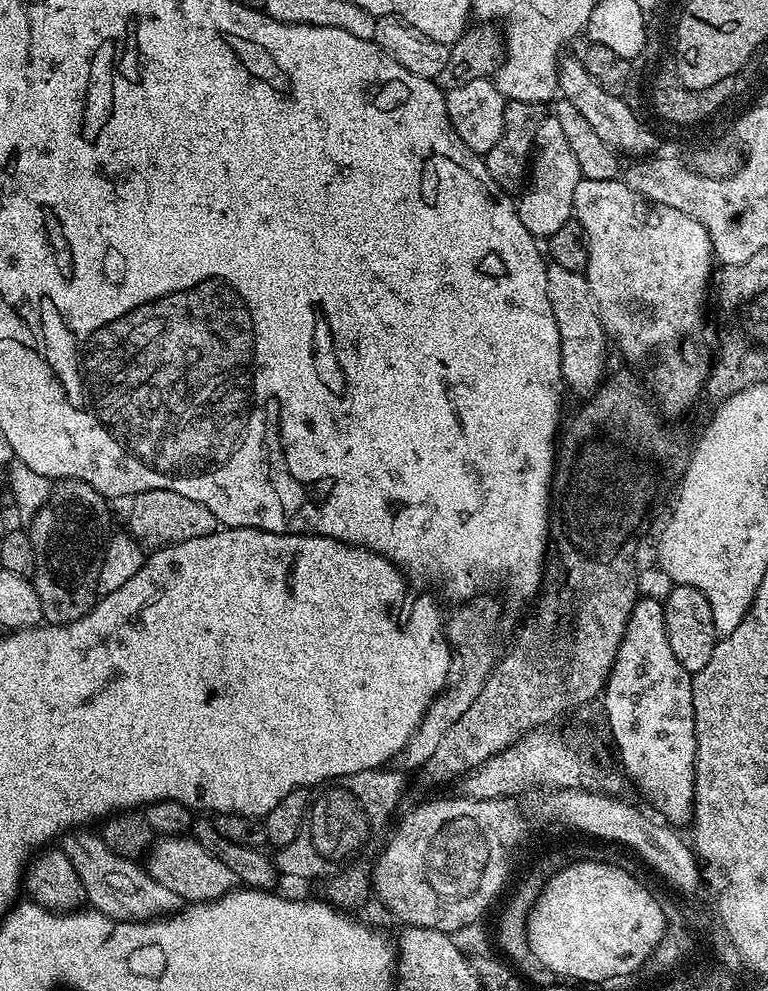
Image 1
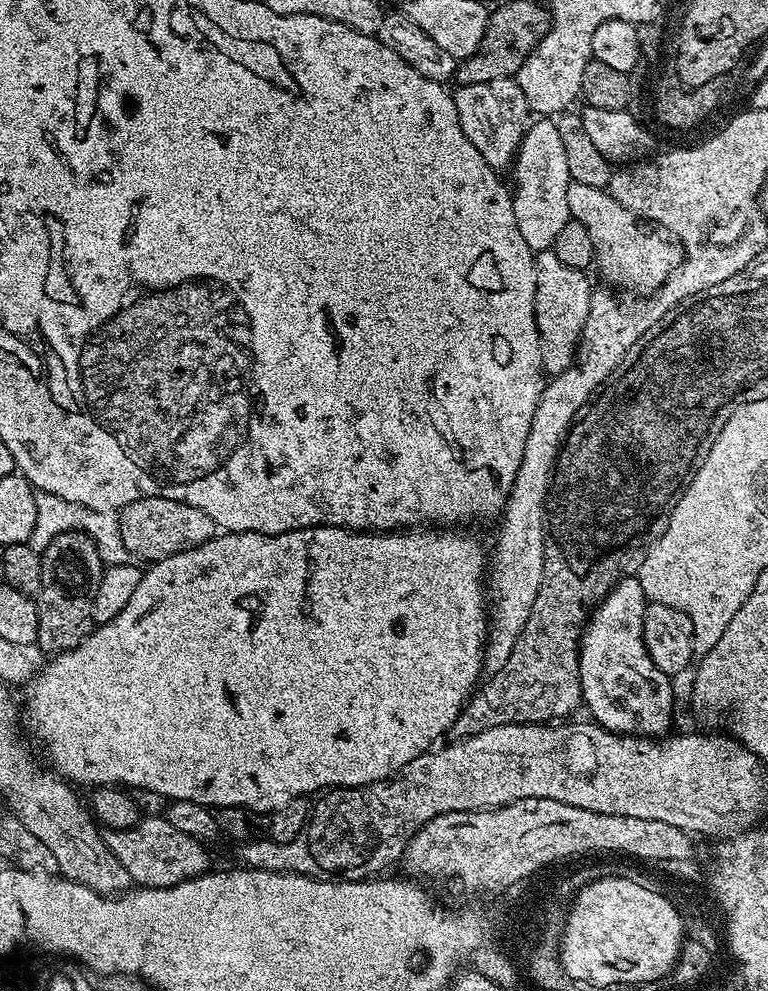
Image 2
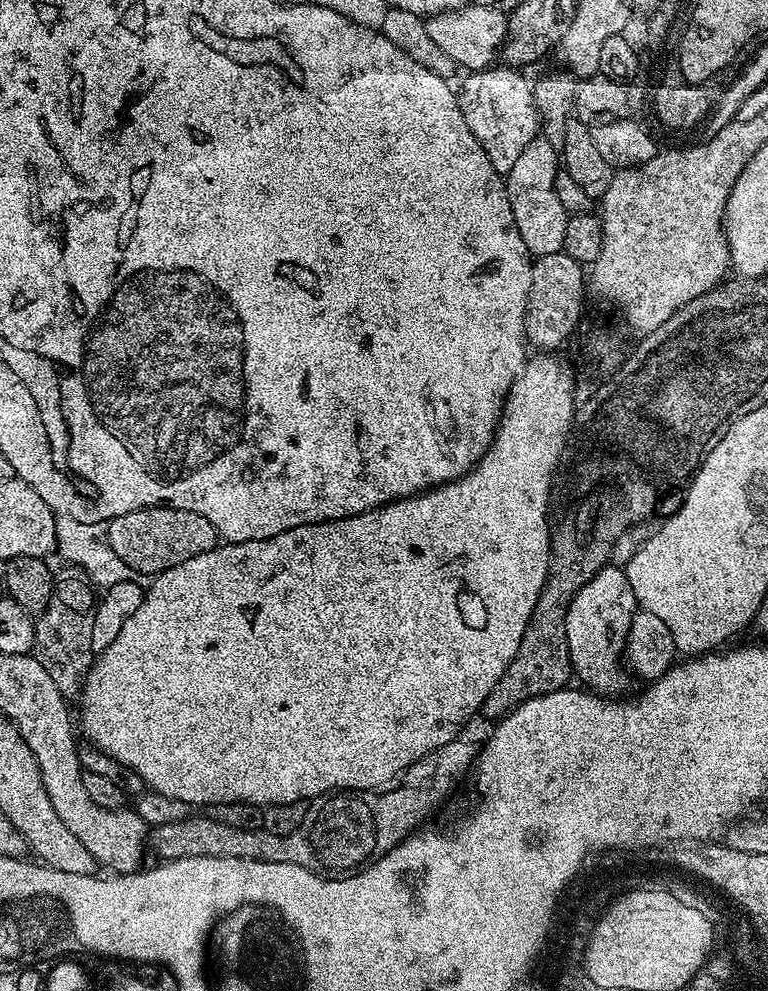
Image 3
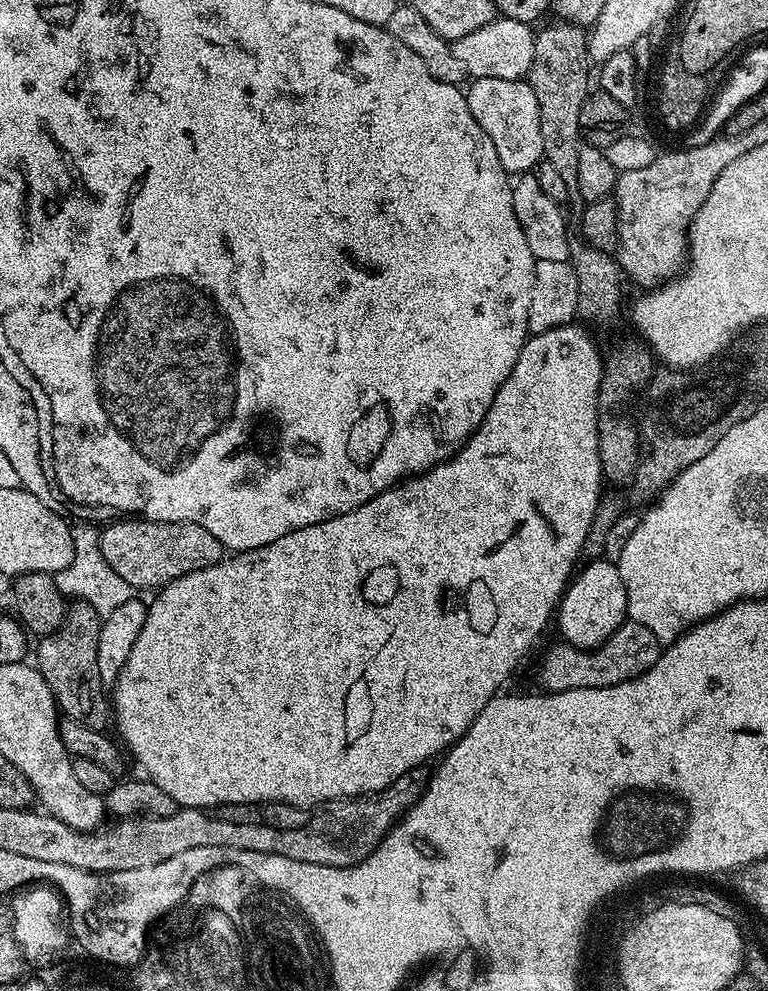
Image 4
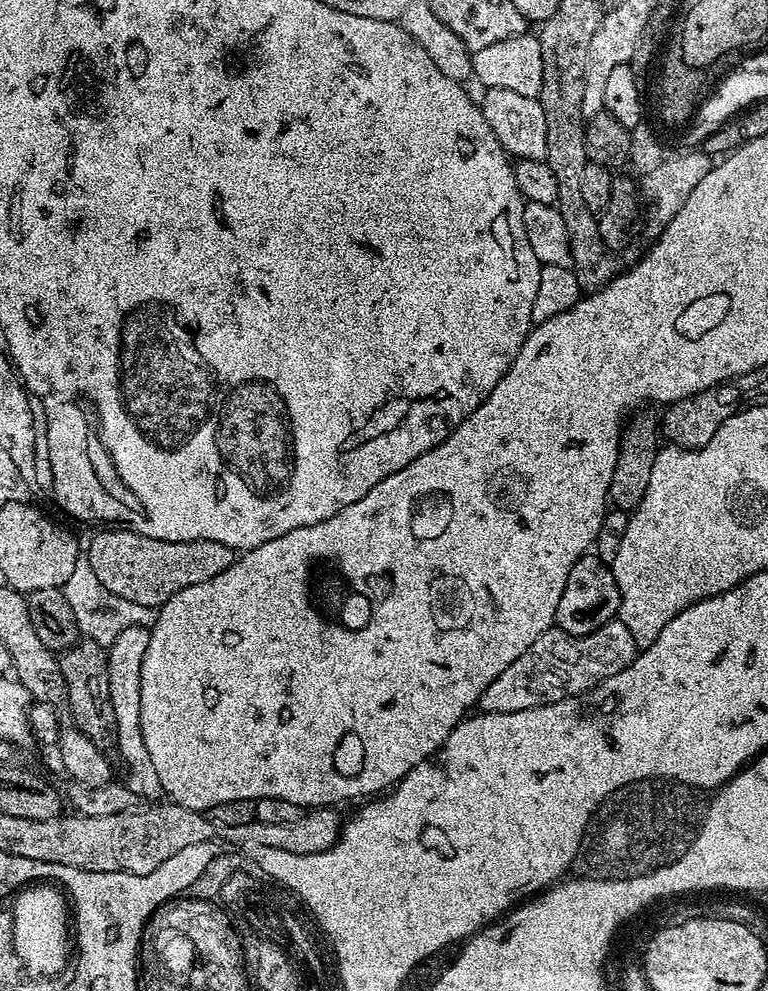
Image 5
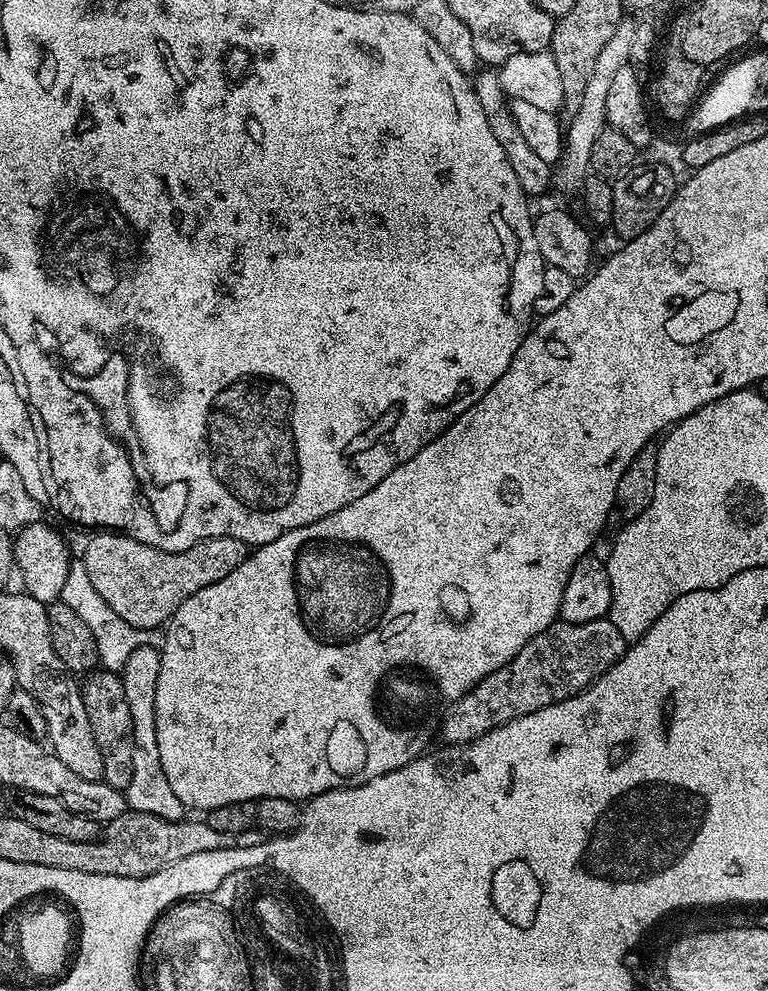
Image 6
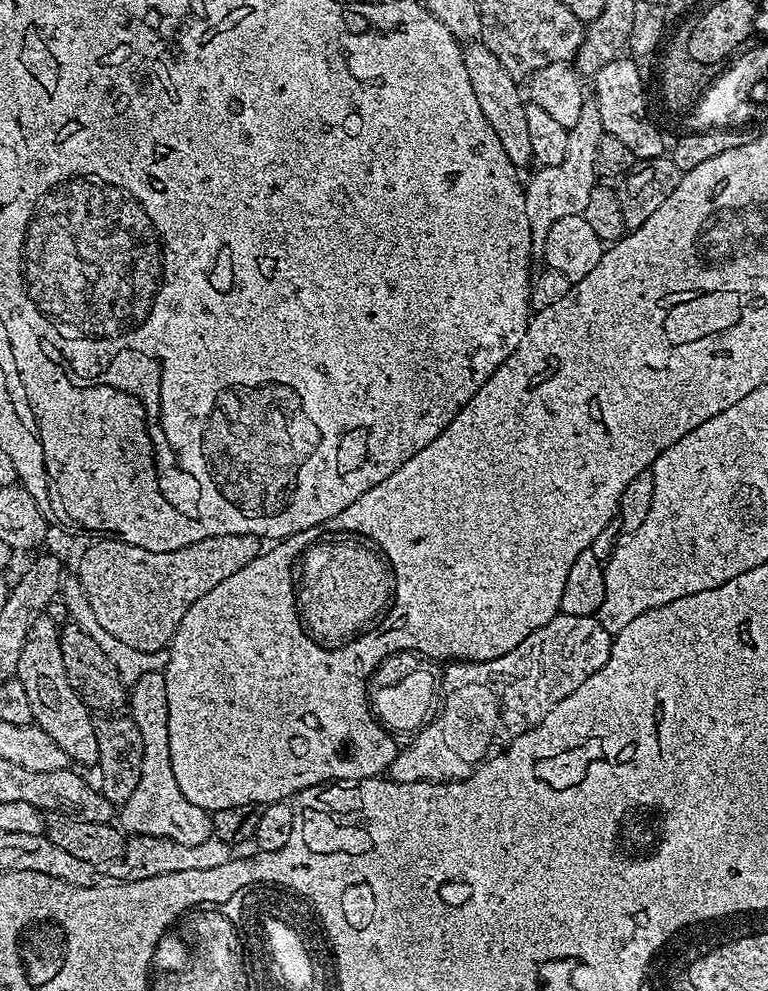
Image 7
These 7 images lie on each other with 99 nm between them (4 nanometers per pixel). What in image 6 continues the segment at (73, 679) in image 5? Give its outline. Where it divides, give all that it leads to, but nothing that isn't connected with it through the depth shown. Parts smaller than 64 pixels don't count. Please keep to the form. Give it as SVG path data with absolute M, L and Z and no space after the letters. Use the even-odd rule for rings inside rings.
M107 670L93 671L85 680L88 681L82 684L80 697L86 706L86 718L90 718L90 730L94 730L94 742L98 742L98 750L102 750L103 781L112 787L126 789L130 786L130 774L134 774L134 742L126 690L119 675Z

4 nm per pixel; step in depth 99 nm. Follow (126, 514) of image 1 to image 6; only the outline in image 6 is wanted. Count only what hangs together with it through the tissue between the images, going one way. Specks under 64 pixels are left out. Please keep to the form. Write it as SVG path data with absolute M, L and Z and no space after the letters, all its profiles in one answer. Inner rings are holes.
M100 530L95 533L96 544L88 548L88 572L92 572L92 580L96 580L96 588L108 596L108 604L120 612L120 616L128 616L134 624L160 624L167 625L172 615L202 586L210 586L218 582L218 578L226 578L234 566L238 566L250 551L249 545L243 544L238 538L219 536L209 540L199 540L190 550L167 552L158 550L154 546L146 546L134 538L123 535L115 530Z

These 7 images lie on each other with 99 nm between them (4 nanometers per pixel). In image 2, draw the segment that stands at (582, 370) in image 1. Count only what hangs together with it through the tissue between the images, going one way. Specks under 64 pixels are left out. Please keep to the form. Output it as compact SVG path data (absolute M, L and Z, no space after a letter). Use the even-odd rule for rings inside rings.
M551 250L537 252L536 293L534 294L534 314L542 346L544 371L549 377L562 374L576 359L576 347L580 345L582 326L586 326L586 314L590 314L590 298L594 285L588 281L587 271L566 266Z

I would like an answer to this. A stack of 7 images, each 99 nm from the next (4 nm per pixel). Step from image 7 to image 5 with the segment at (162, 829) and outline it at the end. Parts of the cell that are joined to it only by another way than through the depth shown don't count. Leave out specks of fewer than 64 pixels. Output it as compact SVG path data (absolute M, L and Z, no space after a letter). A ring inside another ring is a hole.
M140 625L122 630L112 644L107 645L108 677L110 678L110 702L114 705L116 723L115 751L120 752L124 763L124 772L128 788L146 802L156 802L162 796L162 782L158 782L158 770L154 770L154 761L146 750L146 741L142 738L142 671L146 650L151 647L152 636L147 627Z

